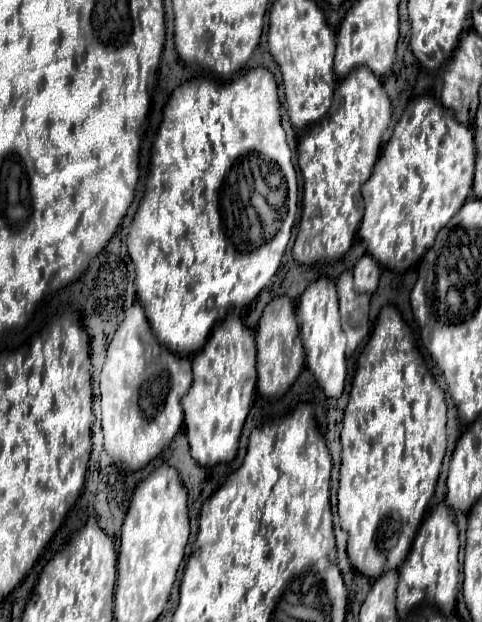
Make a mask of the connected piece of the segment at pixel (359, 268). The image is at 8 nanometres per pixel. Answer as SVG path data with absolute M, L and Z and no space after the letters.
M362 256L354 266L354 290L358 294L374 294L378 288L380 268L372 256Z

